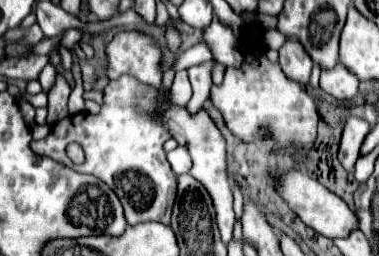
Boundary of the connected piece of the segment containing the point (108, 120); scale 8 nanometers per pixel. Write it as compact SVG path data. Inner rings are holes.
M130 76L110 80L104 88L104 104L98 116L90 116L86 112L72 114L56 122L44 140L32 140L30 148L32 152L42 156L46 154L76 172L92 174L106 182L118 194L128 224L140 224L148 220L170 224L176 198L176 174L172 172L162 148L170 134L146 114L148 110L154 110L154 98L156 92L152 88L142 86ZM70 142L78 142L82 146L86 154L82 164L74 164L66 156L66 146Z

